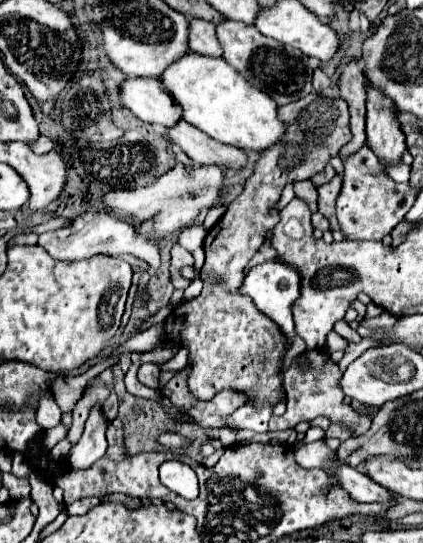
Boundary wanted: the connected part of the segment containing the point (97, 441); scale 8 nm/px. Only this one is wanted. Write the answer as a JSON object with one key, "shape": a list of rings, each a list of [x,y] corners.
{"shape":[[[94,405],[80,441],[68,453],[68,465],[70,467],[88,469],[98,459],[102,459],[102,455],[106,453],[106,447],[108,447],[106,427],[108,427],[108,421],[102,417],[100,405]]]}

